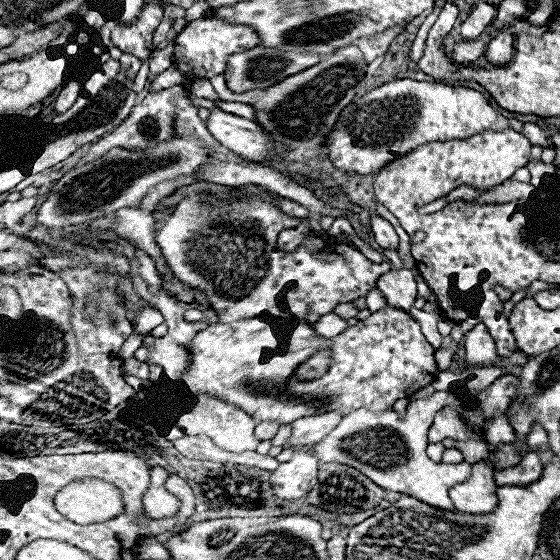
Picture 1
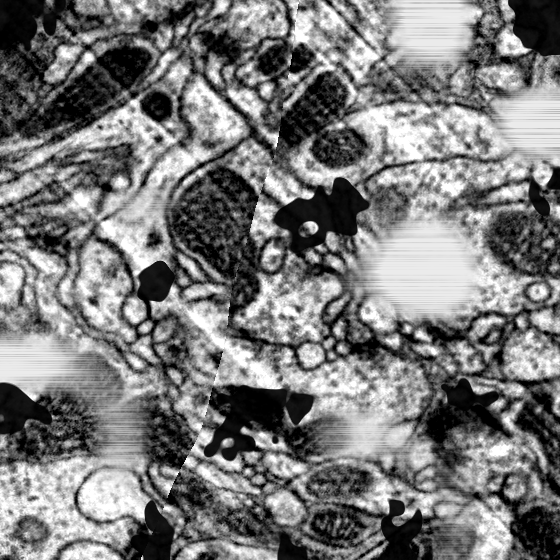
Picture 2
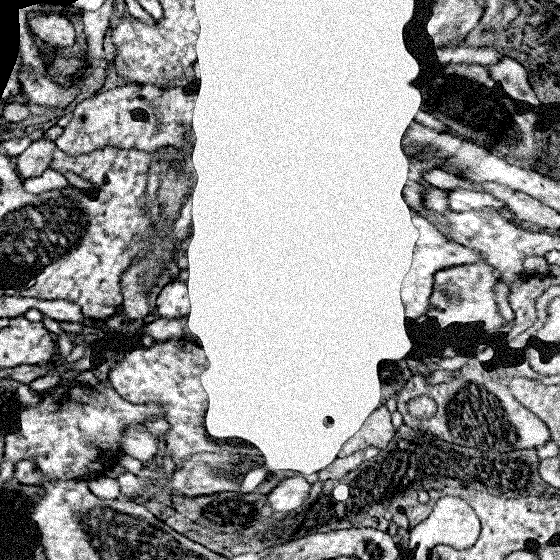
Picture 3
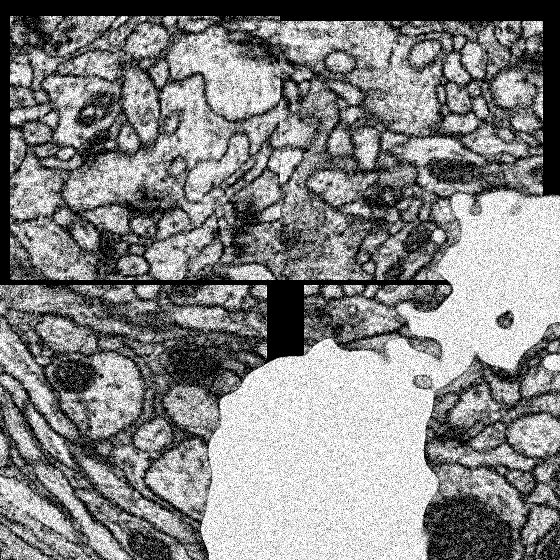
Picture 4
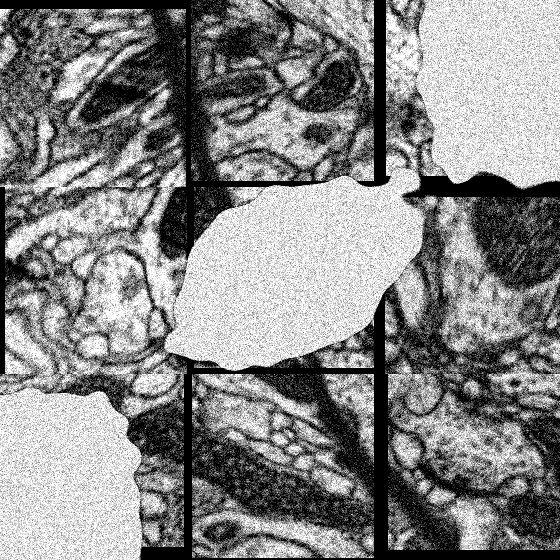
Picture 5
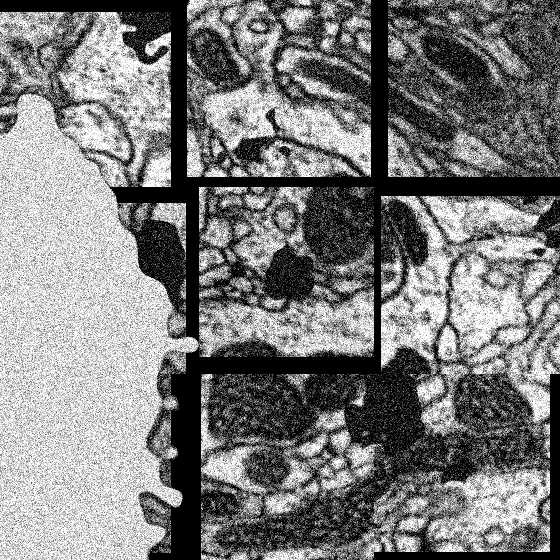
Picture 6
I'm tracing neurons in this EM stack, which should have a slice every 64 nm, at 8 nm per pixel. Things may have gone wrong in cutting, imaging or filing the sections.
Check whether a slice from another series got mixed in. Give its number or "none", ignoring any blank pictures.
4

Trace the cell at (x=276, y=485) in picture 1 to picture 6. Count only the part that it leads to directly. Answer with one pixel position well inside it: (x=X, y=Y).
(x=278, y=504)

